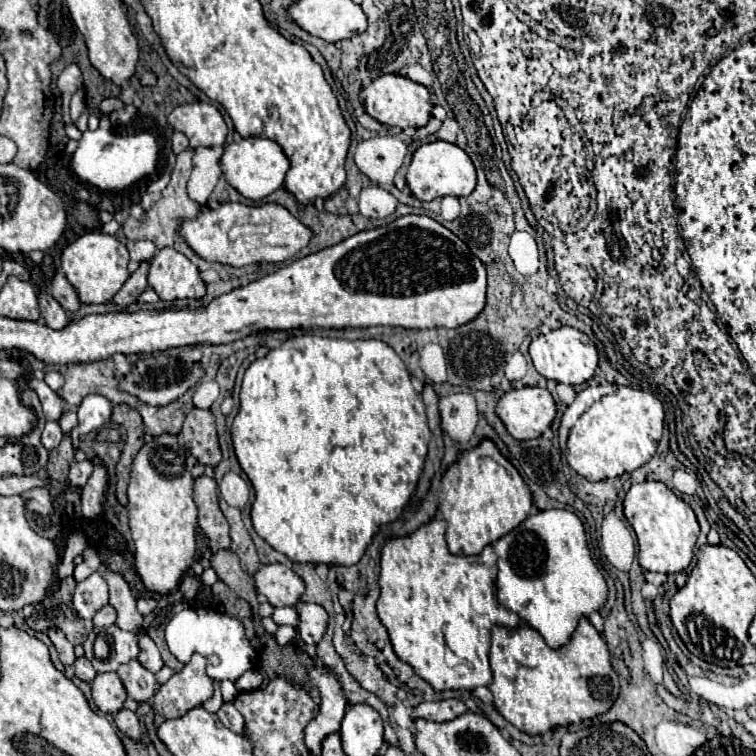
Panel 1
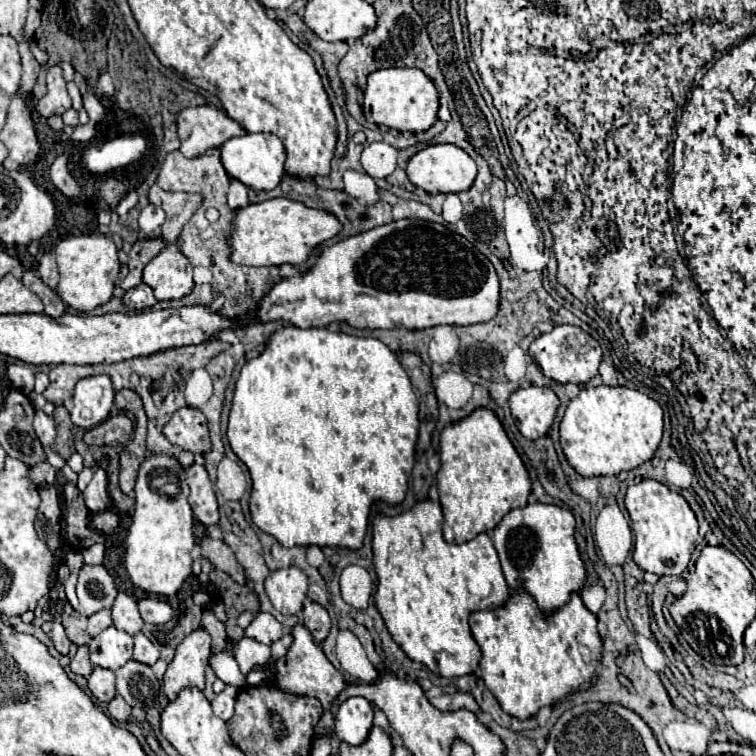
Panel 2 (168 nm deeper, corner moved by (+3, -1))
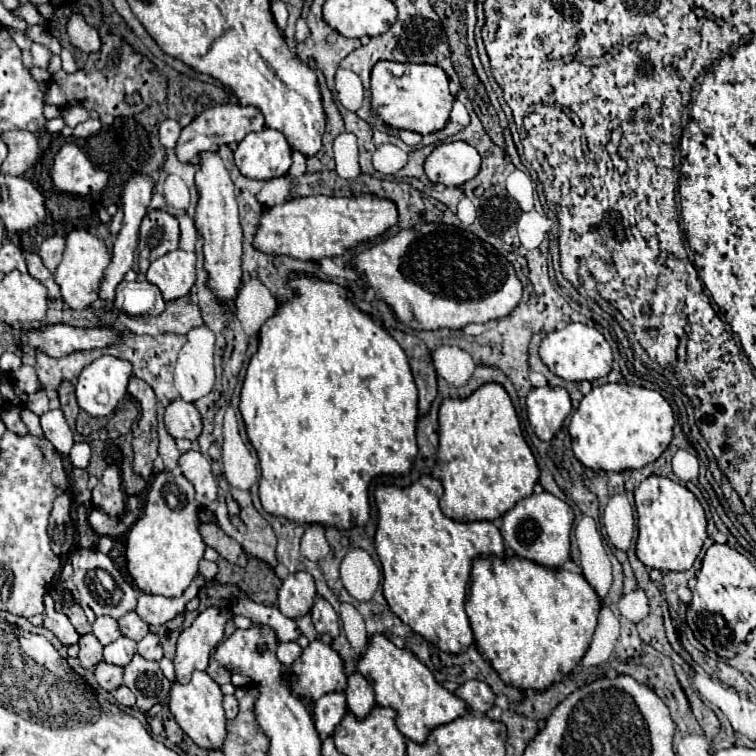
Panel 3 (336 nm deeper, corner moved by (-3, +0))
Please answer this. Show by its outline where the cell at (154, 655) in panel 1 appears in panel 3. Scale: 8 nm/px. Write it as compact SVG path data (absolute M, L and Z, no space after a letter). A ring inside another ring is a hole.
M147 633L139 643L137 643L137 653L145 659L151 661L161 661L163 659L163 649L159 645L159 639L153 633Z

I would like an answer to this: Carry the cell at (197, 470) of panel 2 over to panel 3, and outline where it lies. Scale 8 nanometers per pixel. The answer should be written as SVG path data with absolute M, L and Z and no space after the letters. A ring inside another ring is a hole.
M199 451L183 453L179 459L179 467L183 475L193 483L197 495L197 503L203 507L209 507L213 501L217 501L217 479L211 471L209 459L205 459Z

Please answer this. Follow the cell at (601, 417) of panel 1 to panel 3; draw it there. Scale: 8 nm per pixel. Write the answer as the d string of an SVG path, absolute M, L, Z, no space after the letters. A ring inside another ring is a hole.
M623 383L595 385L571 417L569 435L575 457L595 471L641 469L661 457L673 439L673 411L669 403L651 389Z

